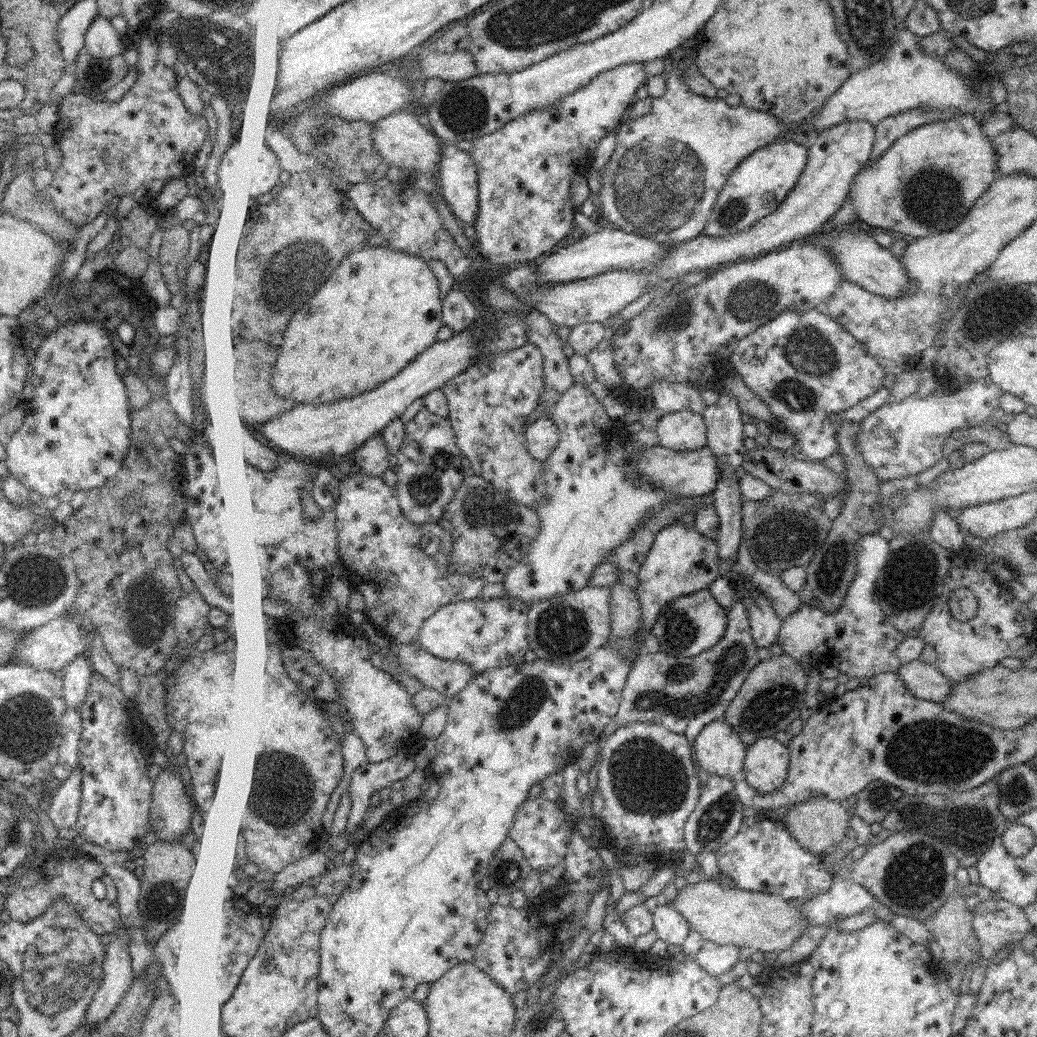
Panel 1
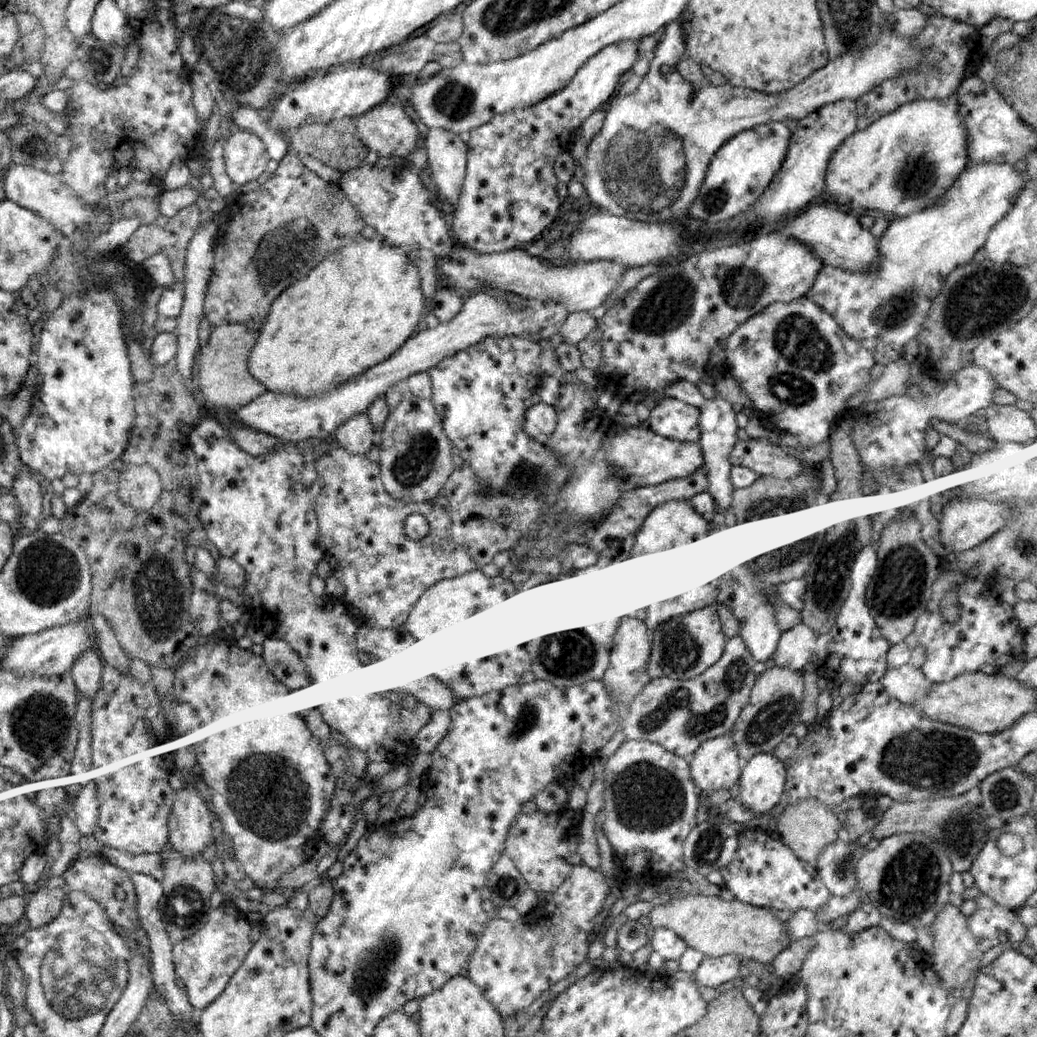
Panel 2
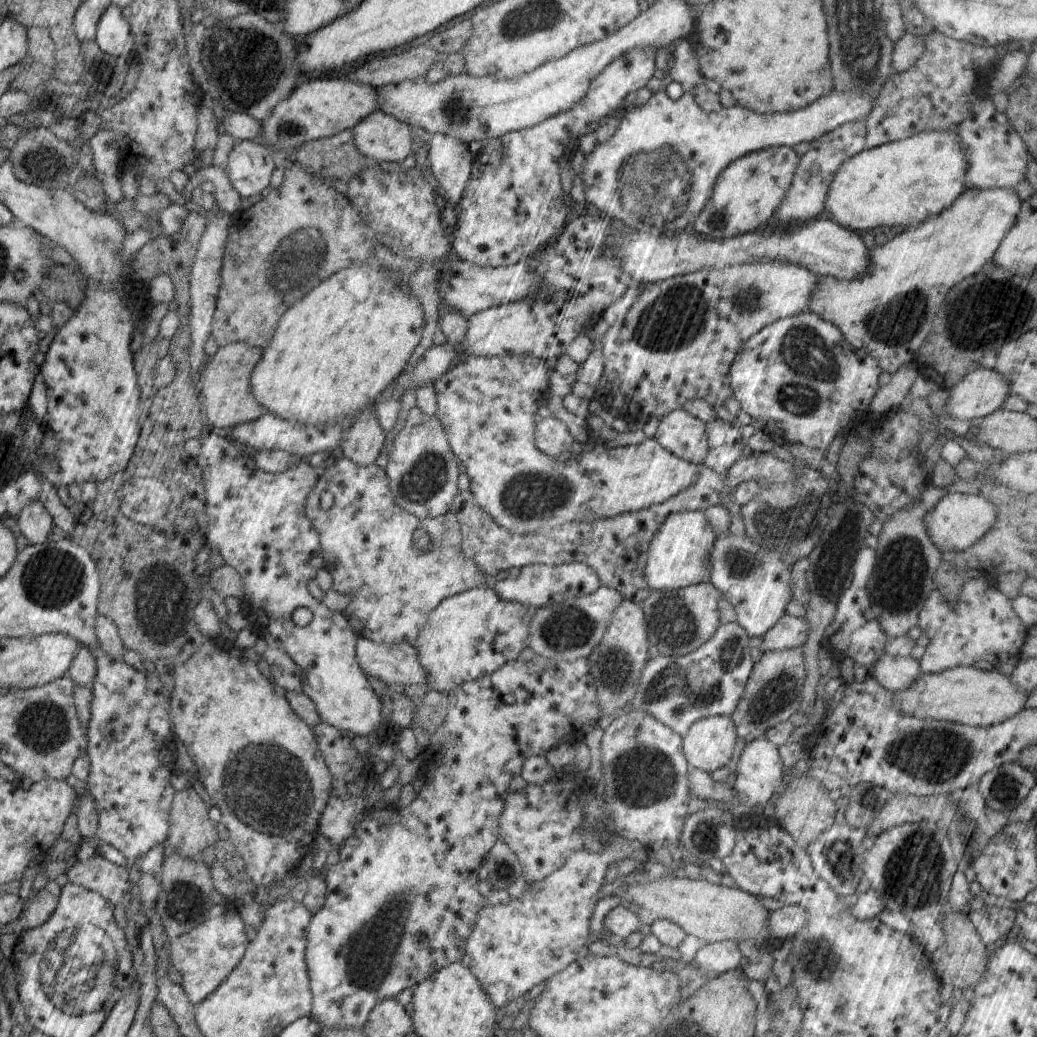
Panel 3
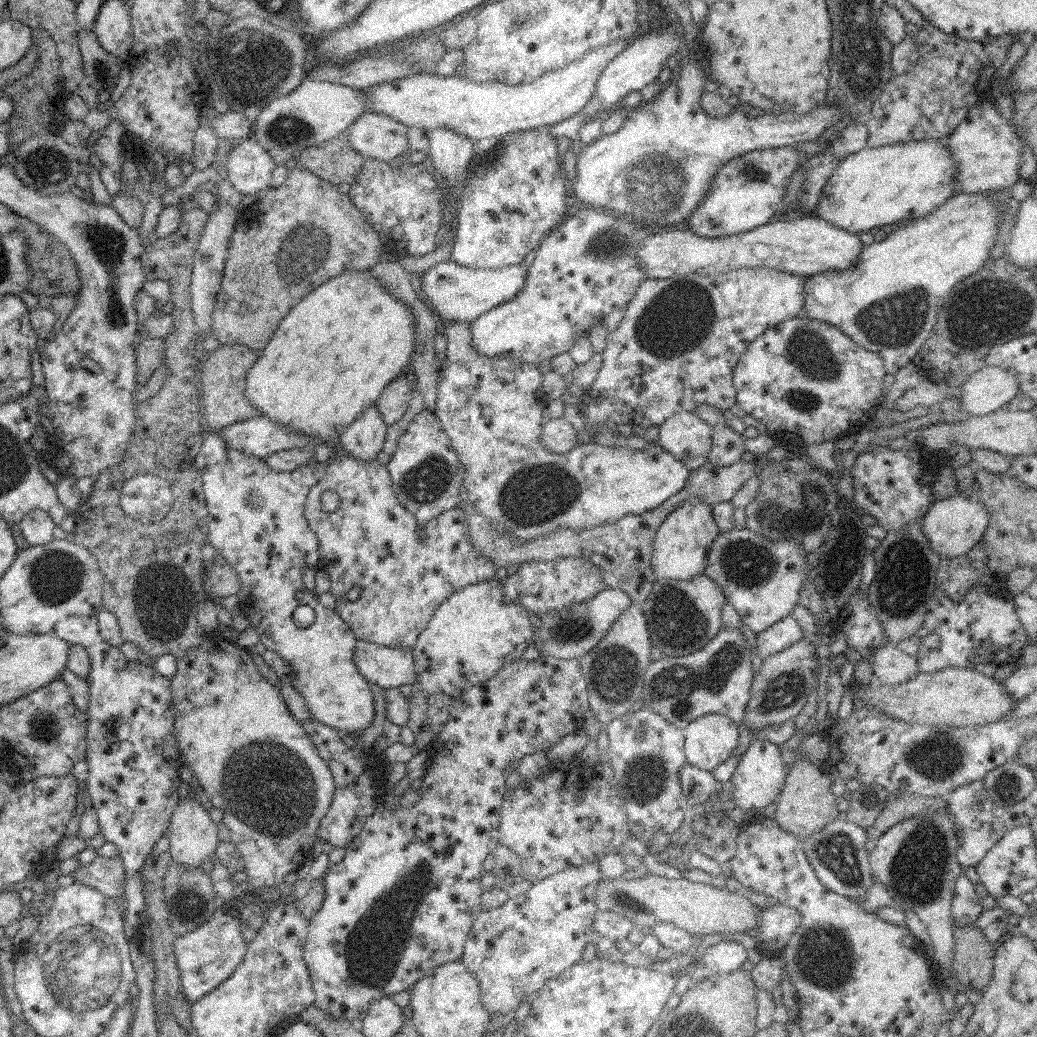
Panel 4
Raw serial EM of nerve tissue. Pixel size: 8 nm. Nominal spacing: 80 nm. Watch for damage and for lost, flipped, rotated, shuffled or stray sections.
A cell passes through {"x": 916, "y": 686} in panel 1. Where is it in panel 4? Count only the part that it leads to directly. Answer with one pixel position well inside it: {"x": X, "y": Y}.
{"x": 891, "y": 667}

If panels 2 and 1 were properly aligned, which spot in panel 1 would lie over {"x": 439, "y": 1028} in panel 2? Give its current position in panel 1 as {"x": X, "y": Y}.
{"x": 445, "y": 1015}

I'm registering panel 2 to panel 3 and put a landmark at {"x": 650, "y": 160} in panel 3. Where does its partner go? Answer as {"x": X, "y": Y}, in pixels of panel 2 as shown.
{"x": 644, "y": 143}

